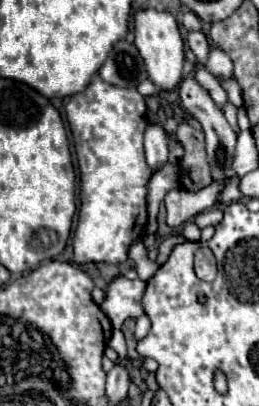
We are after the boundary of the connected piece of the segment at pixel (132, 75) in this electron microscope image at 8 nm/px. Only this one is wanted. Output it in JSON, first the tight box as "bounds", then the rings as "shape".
{"bounds":[99,41,147,89],"shape":[[[119,41],[109,53],[105,65],[99,69],[99,77],[109,85],[135,89],[147,79],[147,71],[137,47],[133,43]]]}

